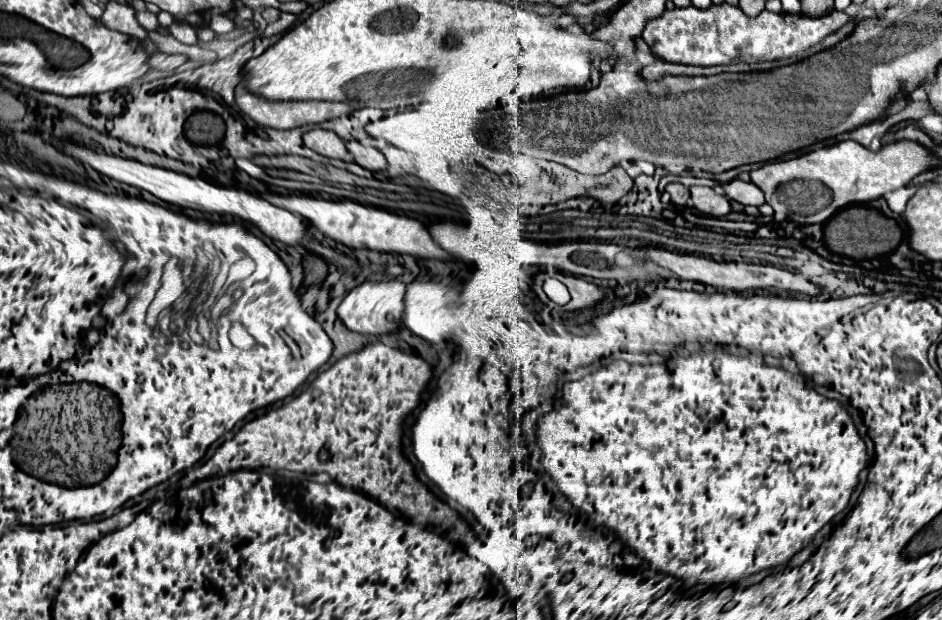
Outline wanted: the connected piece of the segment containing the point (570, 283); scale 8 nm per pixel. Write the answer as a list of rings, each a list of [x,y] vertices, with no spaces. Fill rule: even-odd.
[[[542,271],[542,273],[538,273],[538,275],[534,277],[532,289],[536,291],[536,295],[538,295],[546,305],[556,307],[556,309],[560,309],[560,311],[574,311],[574,309],[590,307],[590,305],[594,305],[596,301],[600,301],[600,299],[604,297],[604,293],[602,293],[594,283],[590,283],[590,281],[582,279],[582,277],[570,275],[570,273],[562,273],[562,271]],[[546,277],[556,277],[558,281],[562,281],[562,283],[568,287],[568,291],[570,291],[570,295],[572,295],[570,303],[566,303],[564,307],[558,307],[558,305],[554,305],[554,303],[544,295],[542,283],[544,283]]]

